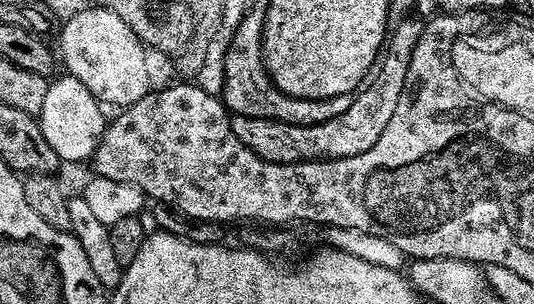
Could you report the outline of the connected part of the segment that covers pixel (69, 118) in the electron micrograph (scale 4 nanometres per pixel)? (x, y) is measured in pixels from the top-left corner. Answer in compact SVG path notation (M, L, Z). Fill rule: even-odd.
M68 75L61 76L54 78L49 84L43 111L38 118L39 126L47 143L62 162L86 162L97 149L98 139L107 124L107 117L103 115L102 104L91 95L83 83L79 82L79 79Z

